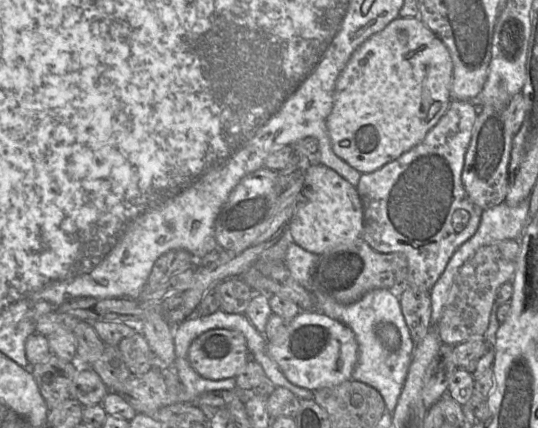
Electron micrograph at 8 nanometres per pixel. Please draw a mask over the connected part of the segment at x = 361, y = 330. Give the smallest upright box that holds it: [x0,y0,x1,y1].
[317,289,416,412]

